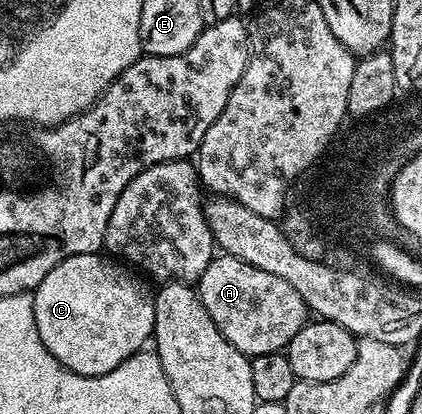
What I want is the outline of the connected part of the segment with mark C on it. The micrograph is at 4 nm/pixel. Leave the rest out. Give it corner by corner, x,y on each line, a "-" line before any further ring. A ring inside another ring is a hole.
100,252
94,254
71,254
70,257
63,258
36,286
32,294
32,307
34,308
34,324
38,328
38,336
45,348
54,356
54,360
58,360
70,372
78,372
87,378
114,372
114,368
118,368
118,364
125,362
131,354
139,354
141,350
145,349
147,342
144,341
147,338
149,341
153,337
152,329
154,328
154,304
156,299
153,291
151,289
148,291
131,273
136,275
131,269
121,265
119,261
113,260

